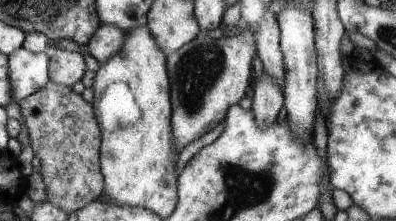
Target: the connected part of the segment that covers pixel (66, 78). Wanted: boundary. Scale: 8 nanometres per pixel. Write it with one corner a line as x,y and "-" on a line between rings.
53,50
49,57
49,78
57,85
73,85
85,73
84,59
79,53
67,50

